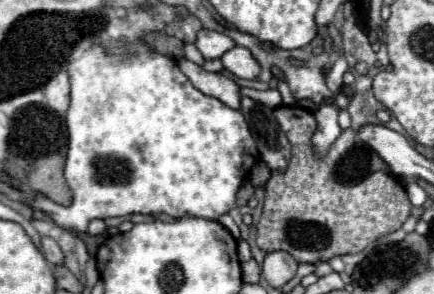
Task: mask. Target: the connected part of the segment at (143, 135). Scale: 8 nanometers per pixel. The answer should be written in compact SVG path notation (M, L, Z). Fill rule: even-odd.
M145 43L131 45L131 57L111 57L93 45L83 57L69 61L71 105L67 111L69 153L65 179L73 191L73 203L59 207L47 199L35 199L31 207L47 213L55 225L69 231L87 231L91 219L125 217L133 213L199 217L217 221L235 207L235 195L251 167L259 161L259 149L241 111L197 91L179 71L177 63L153 53Z

